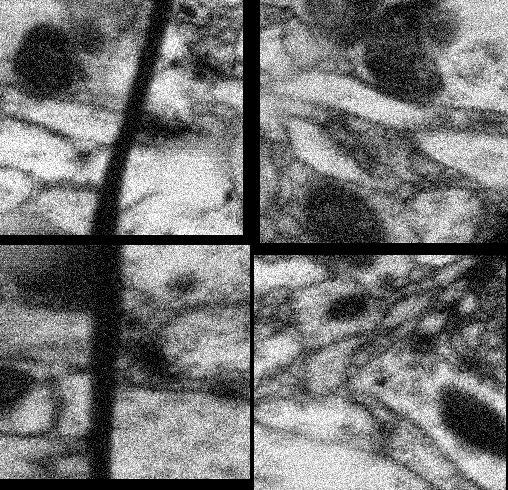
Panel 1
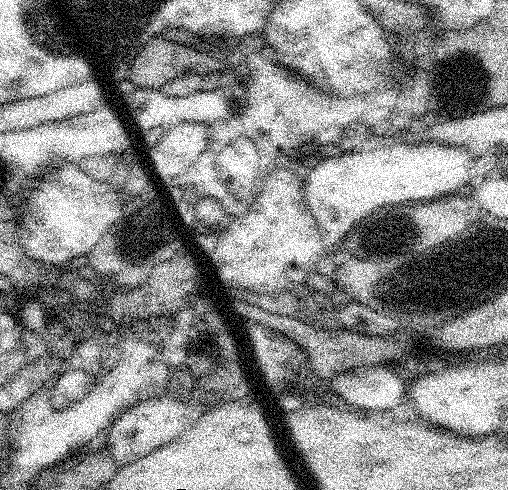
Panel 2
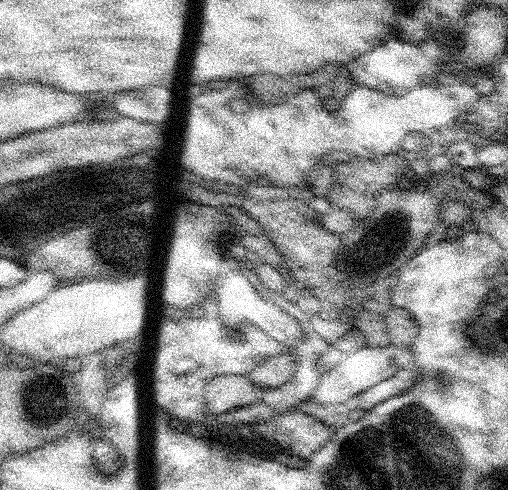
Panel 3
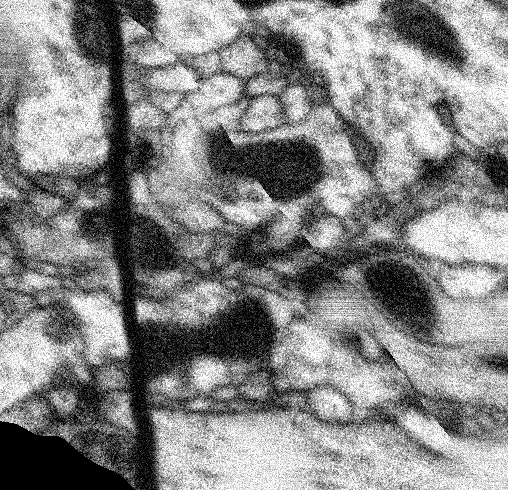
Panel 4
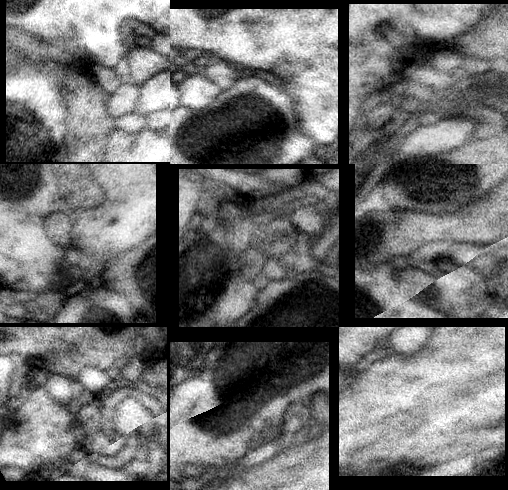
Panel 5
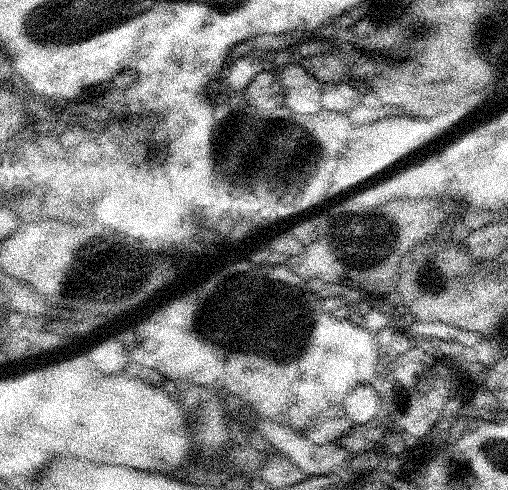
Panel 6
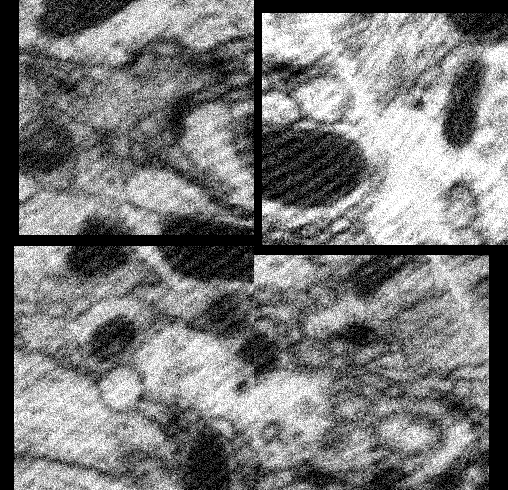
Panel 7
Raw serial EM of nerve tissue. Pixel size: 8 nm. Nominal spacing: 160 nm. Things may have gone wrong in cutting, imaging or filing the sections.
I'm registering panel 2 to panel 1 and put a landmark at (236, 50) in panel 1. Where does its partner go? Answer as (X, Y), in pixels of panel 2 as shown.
(220, 72)

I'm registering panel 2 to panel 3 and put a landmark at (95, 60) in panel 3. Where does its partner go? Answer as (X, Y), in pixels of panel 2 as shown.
(434, 439)

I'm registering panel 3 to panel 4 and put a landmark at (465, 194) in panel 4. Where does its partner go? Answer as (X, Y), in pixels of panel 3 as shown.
(82, 357)

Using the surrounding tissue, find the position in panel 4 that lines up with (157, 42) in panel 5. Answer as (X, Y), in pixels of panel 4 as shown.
(261, 42)

